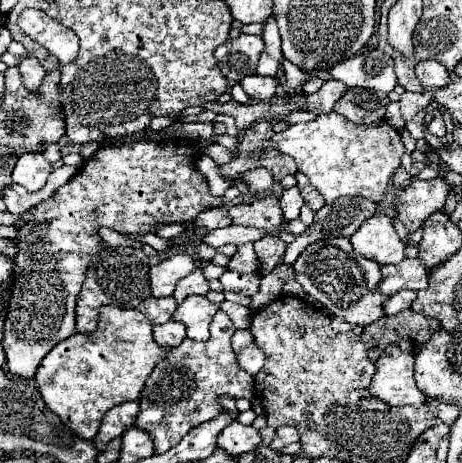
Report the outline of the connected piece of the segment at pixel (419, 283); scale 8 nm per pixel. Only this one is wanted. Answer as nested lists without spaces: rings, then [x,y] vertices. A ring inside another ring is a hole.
[[[405,258],[399,264],[391,264],[391,266],[381,266],[381,284],[379,290],[385,296],[393,296],[399,290],[423,290],[429,286],[429,270],[425,268],[425,264],[415,258]]]

